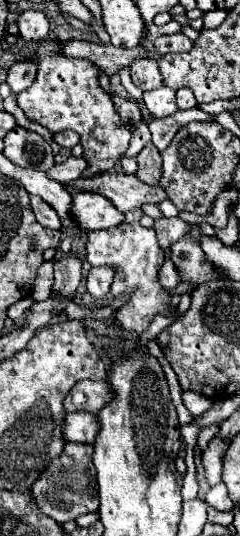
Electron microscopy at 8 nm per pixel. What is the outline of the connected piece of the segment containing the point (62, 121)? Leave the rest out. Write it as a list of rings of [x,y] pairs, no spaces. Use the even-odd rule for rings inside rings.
[[[42,42],[38,48],[38,74],[34,84],[20,92],[16,102],[24,110],[26,118],[48,128],[50,134],[62,130],[74,130],[80,136],[84,158],[88,160],[88,172],[84,176],[96,176],[116,166],[120,154],[128,150],[132,138],[132,126],[122,122],[112,106],[110,96],[98,84],[98,68],[86,60],[70,60],[54,54],[56,42]]]

